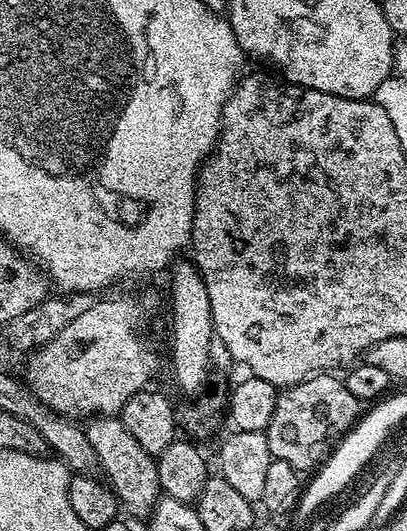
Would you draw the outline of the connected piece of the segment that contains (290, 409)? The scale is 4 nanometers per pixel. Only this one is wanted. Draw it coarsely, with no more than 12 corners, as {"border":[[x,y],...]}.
{"border":[[317,373],[275,398],[269,451],[318,470],[361,417],[346,380]]}

